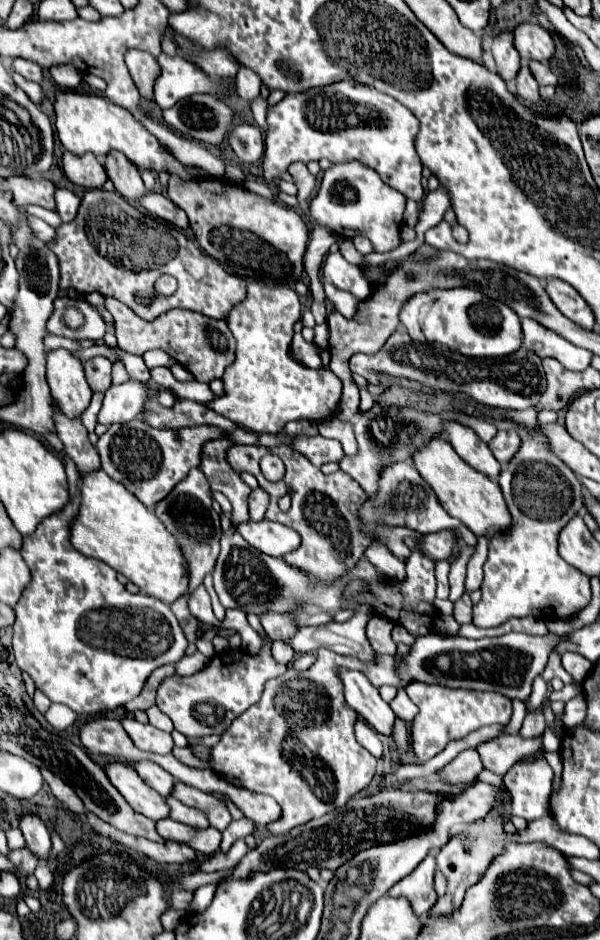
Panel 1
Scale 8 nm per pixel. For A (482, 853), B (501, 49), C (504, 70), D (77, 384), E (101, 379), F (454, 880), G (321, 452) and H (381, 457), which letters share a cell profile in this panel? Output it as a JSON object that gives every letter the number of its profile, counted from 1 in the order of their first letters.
{"A":1,"B":2,"C":2,"D":3,"E":4,"F":1,"G":5,"H":6}

